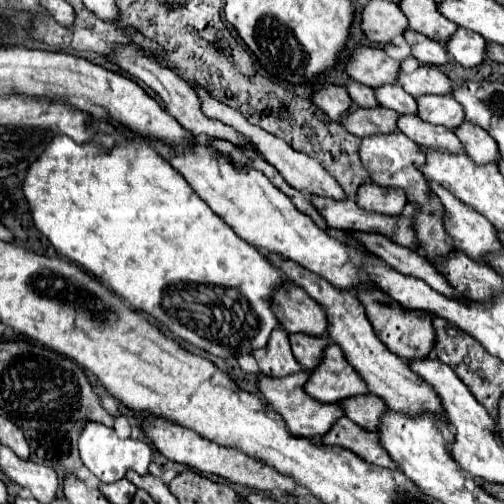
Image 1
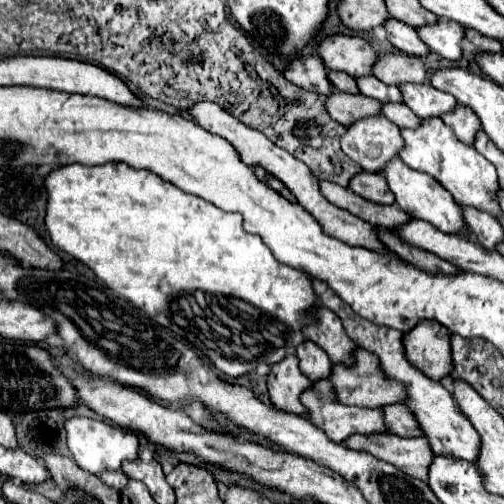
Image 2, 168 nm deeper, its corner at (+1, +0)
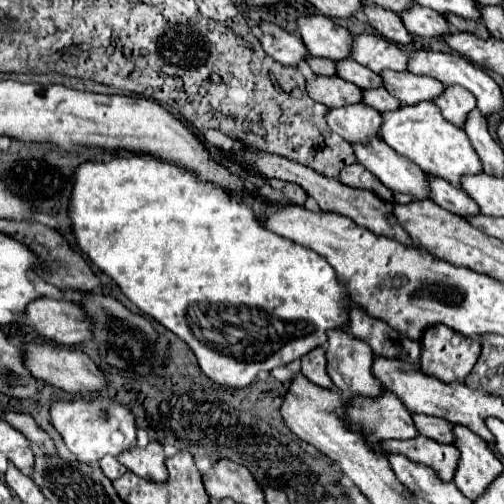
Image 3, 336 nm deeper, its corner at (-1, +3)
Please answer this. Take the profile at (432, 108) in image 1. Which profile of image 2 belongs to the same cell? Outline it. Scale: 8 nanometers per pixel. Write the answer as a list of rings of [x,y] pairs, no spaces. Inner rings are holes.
[[[402,84],[400,86],[404,104],[418,116],[418,118],[434,118],[454,110],[456,100],[448,92],[436,90],[430,84]]]

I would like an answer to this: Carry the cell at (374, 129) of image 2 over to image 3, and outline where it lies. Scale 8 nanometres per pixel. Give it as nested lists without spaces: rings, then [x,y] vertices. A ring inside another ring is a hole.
[[[364,103],[328,109],[326,121],[334,133],[338,133],[352,145],[368,143],[370,139],[380,139],[382,115]]]

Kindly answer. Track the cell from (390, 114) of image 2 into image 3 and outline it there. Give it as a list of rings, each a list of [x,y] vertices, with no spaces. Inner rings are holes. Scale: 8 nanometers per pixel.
[[[366,89],[364,91],[364,103],[374,107],[380,113],[396,111],[400,107],[400,101],[396,101],[396,97],[392,97],[386,89]]]

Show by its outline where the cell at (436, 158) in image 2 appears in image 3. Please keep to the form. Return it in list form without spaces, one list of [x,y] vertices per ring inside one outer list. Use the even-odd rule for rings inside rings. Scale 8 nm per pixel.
[[[424,101],[420,105],[404,105],[396,111],[382,113],[382,117],[384,117],[384,123],[380,129],[382,141],[388,143],[402,157],[416,163],[422,171],[442,177],[454,187],[460,187],[460,181],[464,175],[482,173],[480,157],[472,149],[472,143],[468,141],[468,135],[464,133],[464,129],[446,121],[434,103]]]

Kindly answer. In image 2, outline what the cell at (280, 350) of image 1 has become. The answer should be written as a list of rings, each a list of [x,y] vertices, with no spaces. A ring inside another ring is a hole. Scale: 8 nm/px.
[[[286,356],[286,360],[272,366],[268,376],[268,392],[278,410],[306,416],[308,410],[302,406],[300,394],[308,388],[312,388],[312,382],[300,372],[296,356]]]

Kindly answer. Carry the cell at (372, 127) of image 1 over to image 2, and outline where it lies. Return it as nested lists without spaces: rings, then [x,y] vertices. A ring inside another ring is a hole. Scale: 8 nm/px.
[[[330,92],[324,100],[328,114],[340,122],[342,126],[352,124],[354,120],[380,114],[380,102],[362,94],[346,94],[346,92]]]

